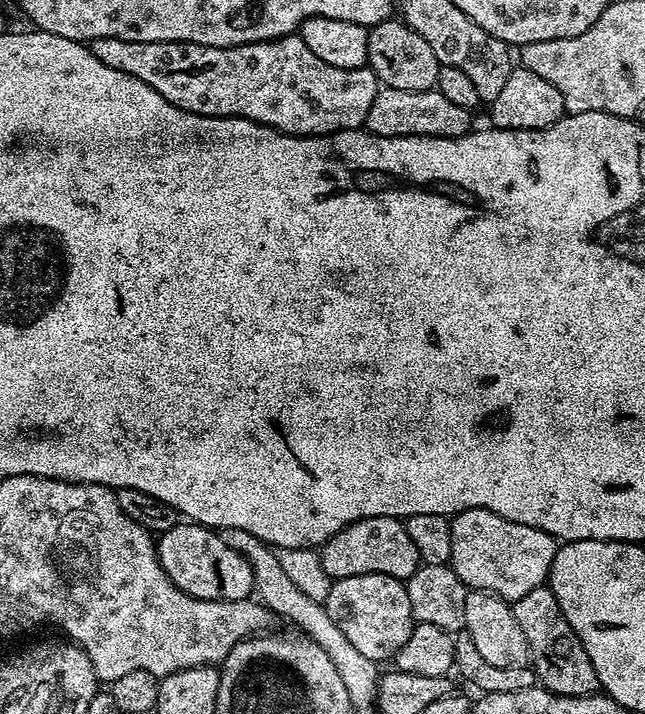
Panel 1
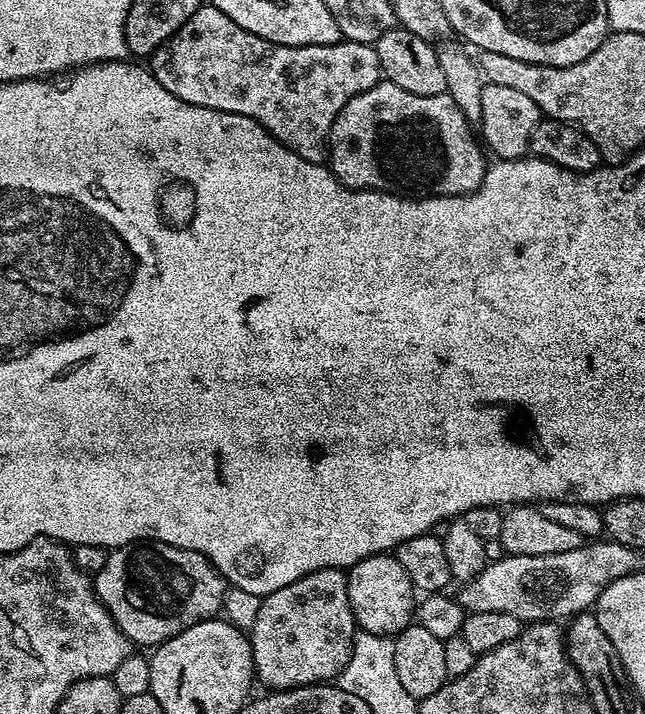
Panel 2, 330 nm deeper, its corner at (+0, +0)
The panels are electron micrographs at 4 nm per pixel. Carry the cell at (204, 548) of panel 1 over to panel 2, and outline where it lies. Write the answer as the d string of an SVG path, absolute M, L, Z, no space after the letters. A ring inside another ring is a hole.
M140 542L131 551L111 549L106 566L95 573L94 587L96 597L133 645L159 646L182 630L213 619L224 607L226 581L201 552L159 542Z

